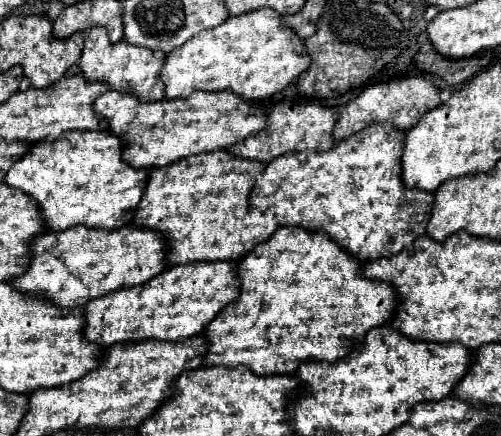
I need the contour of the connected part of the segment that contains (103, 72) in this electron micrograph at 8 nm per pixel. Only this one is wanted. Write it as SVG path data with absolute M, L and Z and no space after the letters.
M99 27L97 39L85 37L85 47L79 59L79 67L89 81L103 81L103 83L109 83L115 91L139 95L141 99L149 99L149 101L159 101L165 97L165 85L159 79L165 57L167 55L163 51L151 51L147 47L137 47L137 45L127 43L125 39L113 43L107 35L107 29Z

